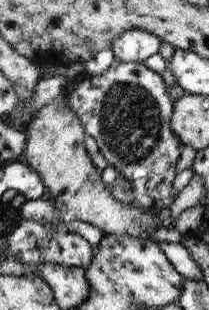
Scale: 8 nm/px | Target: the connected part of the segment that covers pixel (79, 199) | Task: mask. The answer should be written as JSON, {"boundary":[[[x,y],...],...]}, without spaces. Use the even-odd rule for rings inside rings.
{"boundary":[[[57,97],[37,110],[25,128],[27,147],[24,150],[24,163],[42,178],[51,193],[52,202],[62,209],[66,220],[91,223],[104,234],[126,234],[128,237],[152,241],[151,233],[162,228],[156,219],[156,211],[142,212],[118,202],[112,196],[111,186],[102,182],[101,171],[94,167],[85,148],[87,133],[68,103]]]}

